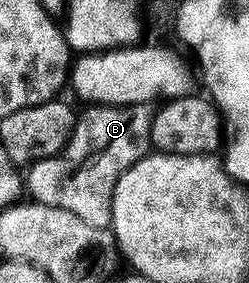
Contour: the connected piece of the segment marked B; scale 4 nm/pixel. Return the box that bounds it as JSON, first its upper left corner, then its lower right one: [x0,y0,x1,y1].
[24,103,155,228]

